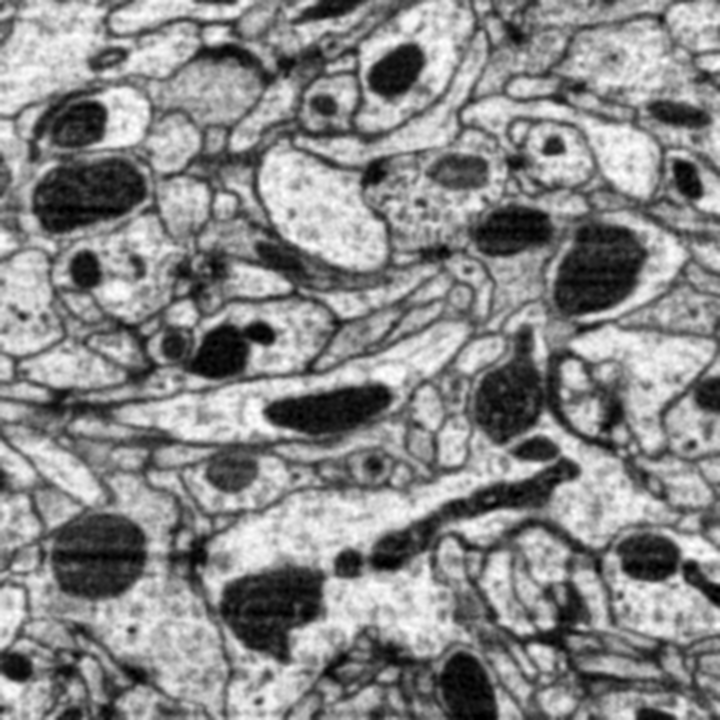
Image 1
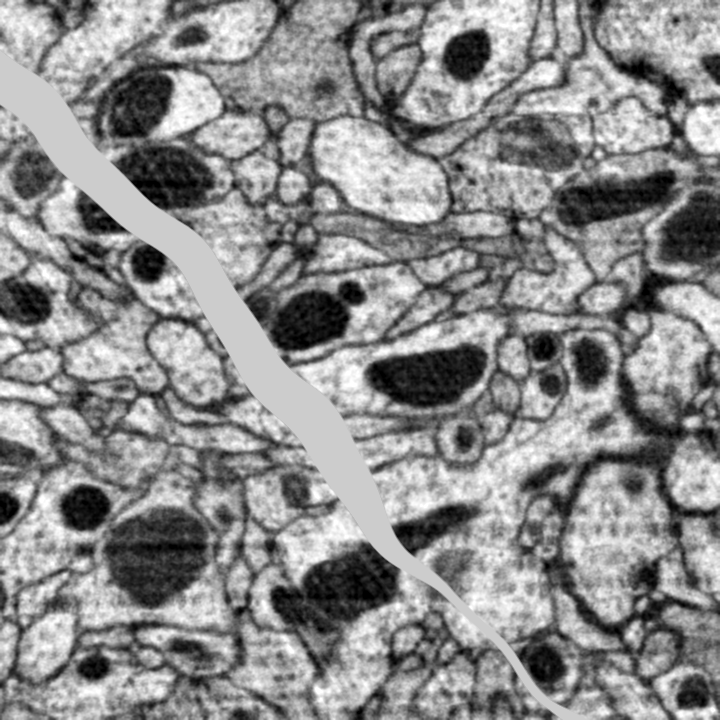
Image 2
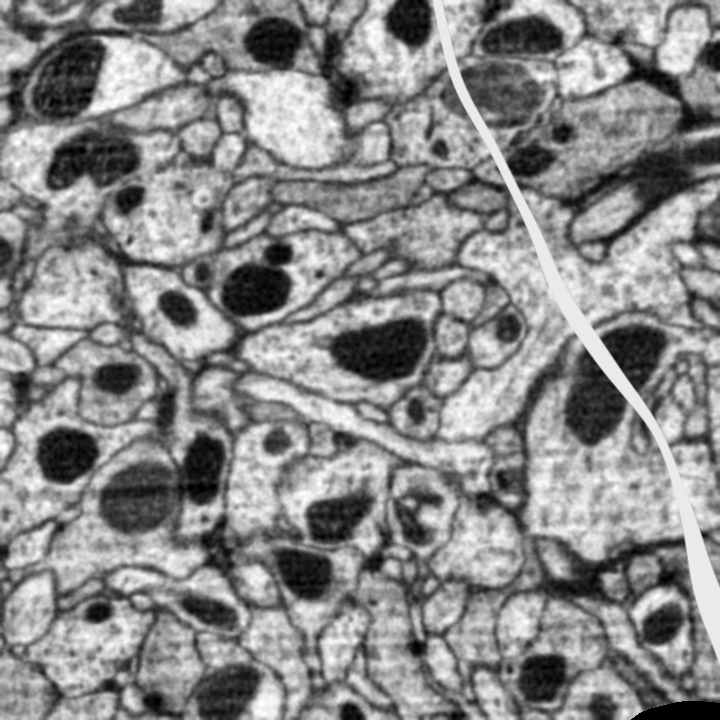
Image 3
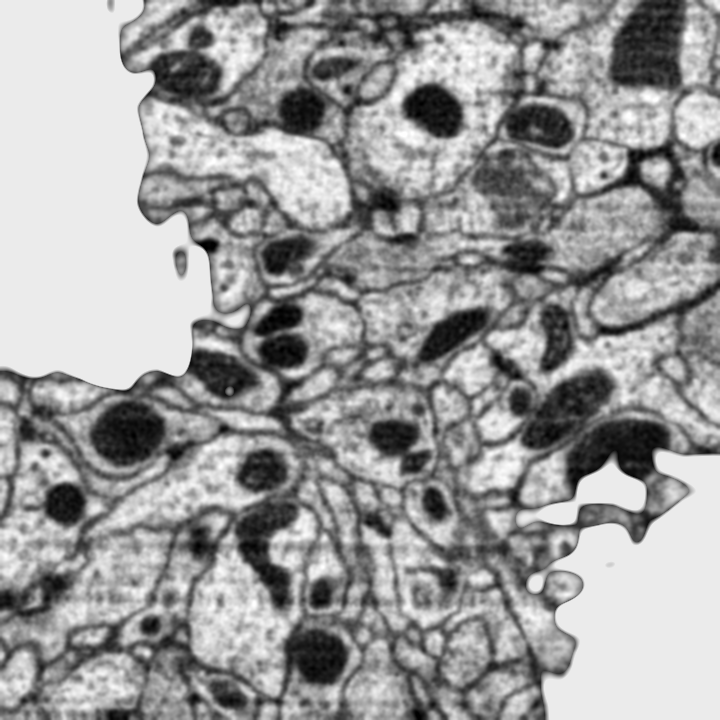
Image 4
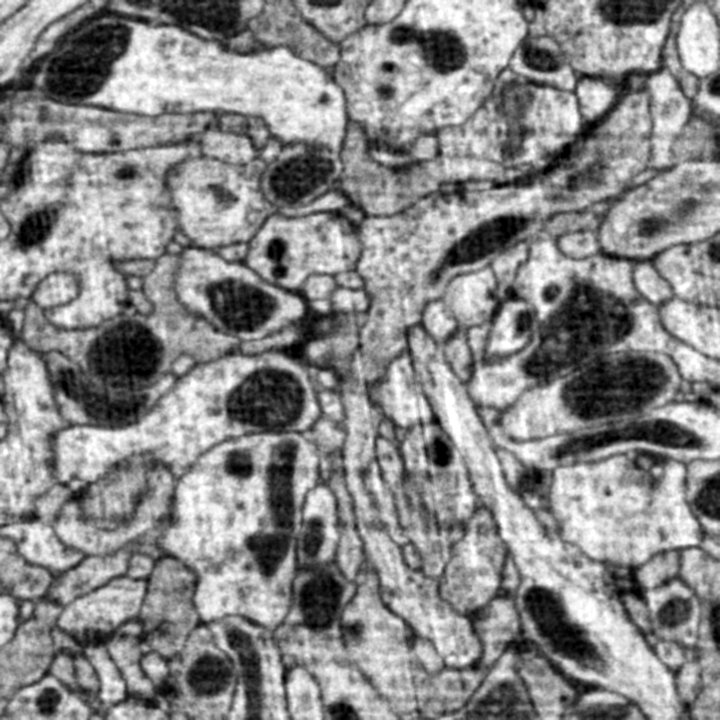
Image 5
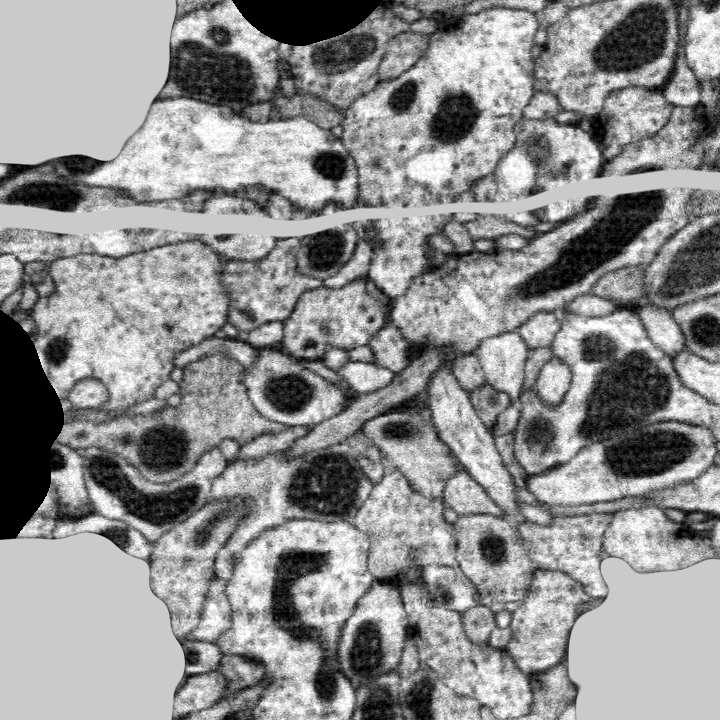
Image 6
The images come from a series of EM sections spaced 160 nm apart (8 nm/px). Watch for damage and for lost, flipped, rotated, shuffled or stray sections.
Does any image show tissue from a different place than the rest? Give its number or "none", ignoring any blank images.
none

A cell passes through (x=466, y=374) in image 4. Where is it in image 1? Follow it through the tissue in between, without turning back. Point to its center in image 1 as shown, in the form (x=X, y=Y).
(x=427, y=410)

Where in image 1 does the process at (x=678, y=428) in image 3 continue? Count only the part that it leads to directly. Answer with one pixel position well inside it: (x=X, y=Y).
(x=291, y=587)

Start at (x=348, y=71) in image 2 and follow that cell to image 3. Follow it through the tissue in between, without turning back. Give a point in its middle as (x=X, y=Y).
(x=260, y=27)

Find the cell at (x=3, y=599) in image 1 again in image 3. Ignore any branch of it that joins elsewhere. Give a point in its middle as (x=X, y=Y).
(x=27, y=613)

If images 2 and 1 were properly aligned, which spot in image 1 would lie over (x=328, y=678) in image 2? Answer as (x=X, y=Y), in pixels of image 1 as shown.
(x=256, y=694)

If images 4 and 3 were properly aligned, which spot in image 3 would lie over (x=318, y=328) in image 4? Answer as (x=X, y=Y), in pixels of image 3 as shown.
(x=294, y=264)

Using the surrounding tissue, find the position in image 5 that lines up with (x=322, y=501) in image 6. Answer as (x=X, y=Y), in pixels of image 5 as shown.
(x=278, y=416)

